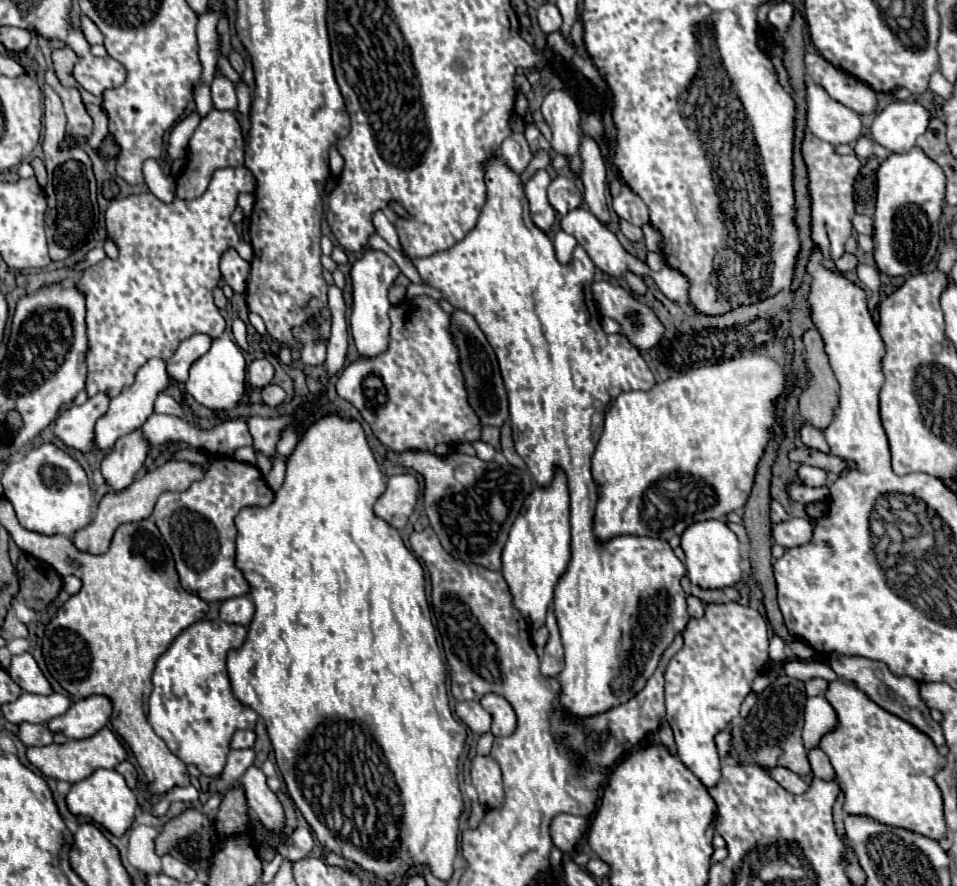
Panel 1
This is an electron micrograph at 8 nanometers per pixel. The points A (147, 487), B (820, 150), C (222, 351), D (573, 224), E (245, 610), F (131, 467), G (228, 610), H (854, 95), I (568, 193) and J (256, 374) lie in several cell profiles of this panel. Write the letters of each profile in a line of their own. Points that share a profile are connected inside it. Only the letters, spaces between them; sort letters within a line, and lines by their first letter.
A
B
C
D
E G
F
H
I
J

